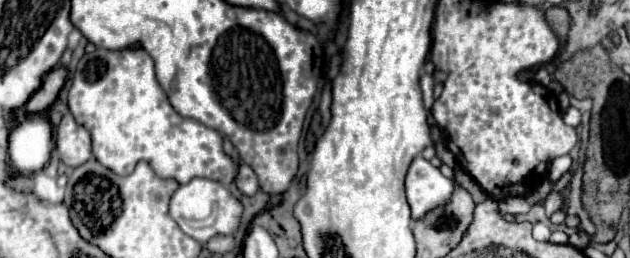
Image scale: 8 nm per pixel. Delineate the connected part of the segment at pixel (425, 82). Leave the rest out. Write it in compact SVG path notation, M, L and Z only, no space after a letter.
M427 73L423 74L420 77L419 83L423 94L422 96L425 109L427 110L428 113L430 113L434 103L433 90L435 82L433 74L427 74Z

